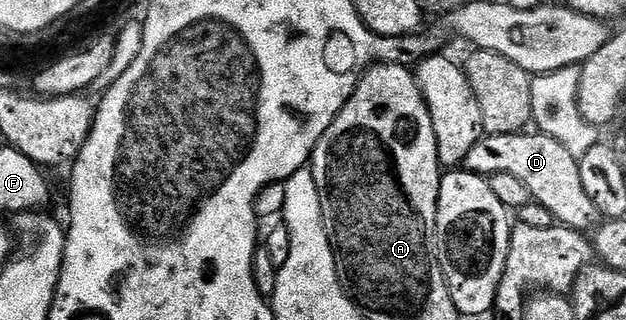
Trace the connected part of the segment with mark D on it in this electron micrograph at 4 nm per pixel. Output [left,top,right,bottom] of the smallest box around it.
[464,131,592,231]

